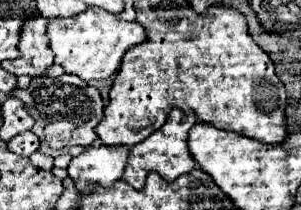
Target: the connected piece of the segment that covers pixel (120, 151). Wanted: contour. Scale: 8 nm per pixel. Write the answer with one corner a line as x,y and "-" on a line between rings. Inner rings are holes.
99,146
85,148
79,156
75,156
67,168
69,176
77,184
77,192
85,188
85,182
97,182
101,186
109,186
123,176
129,146

